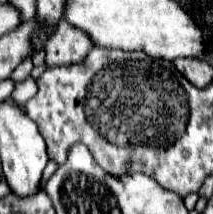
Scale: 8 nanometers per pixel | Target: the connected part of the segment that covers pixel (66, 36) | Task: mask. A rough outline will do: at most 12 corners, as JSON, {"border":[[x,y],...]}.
{"border":[[61,20],[45,44],[49,68],[79,64],[93,42]]}

